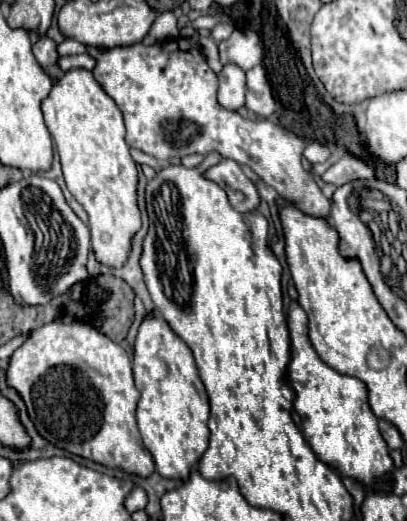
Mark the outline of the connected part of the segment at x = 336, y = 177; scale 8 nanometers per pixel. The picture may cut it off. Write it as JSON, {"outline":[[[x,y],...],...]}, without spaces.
{"outline":[[[343,153],[343,157],[321,175],[321,179],[325,183],[341,187],[355,179],[373,179],[373,169],[367,167],[361,159],[357,159],[349,153]]]}

